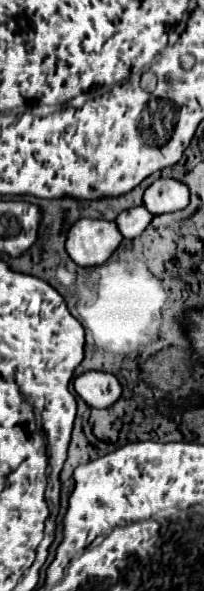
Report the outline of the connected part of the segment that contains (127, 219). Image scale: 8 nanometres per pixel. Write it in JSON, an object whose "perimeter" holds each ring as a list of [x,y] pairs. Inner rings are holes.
{"perimeter":[[[143,205],[131,207],[131,209],[123,211],[123,213],[115,219],[119,231],[121,231],[123,237],[127,237],[127,239],[139,237],[139,235],[149,227],[151,221],[153,221],[153,213],[147,213],[147,209],[145,209]]]}

